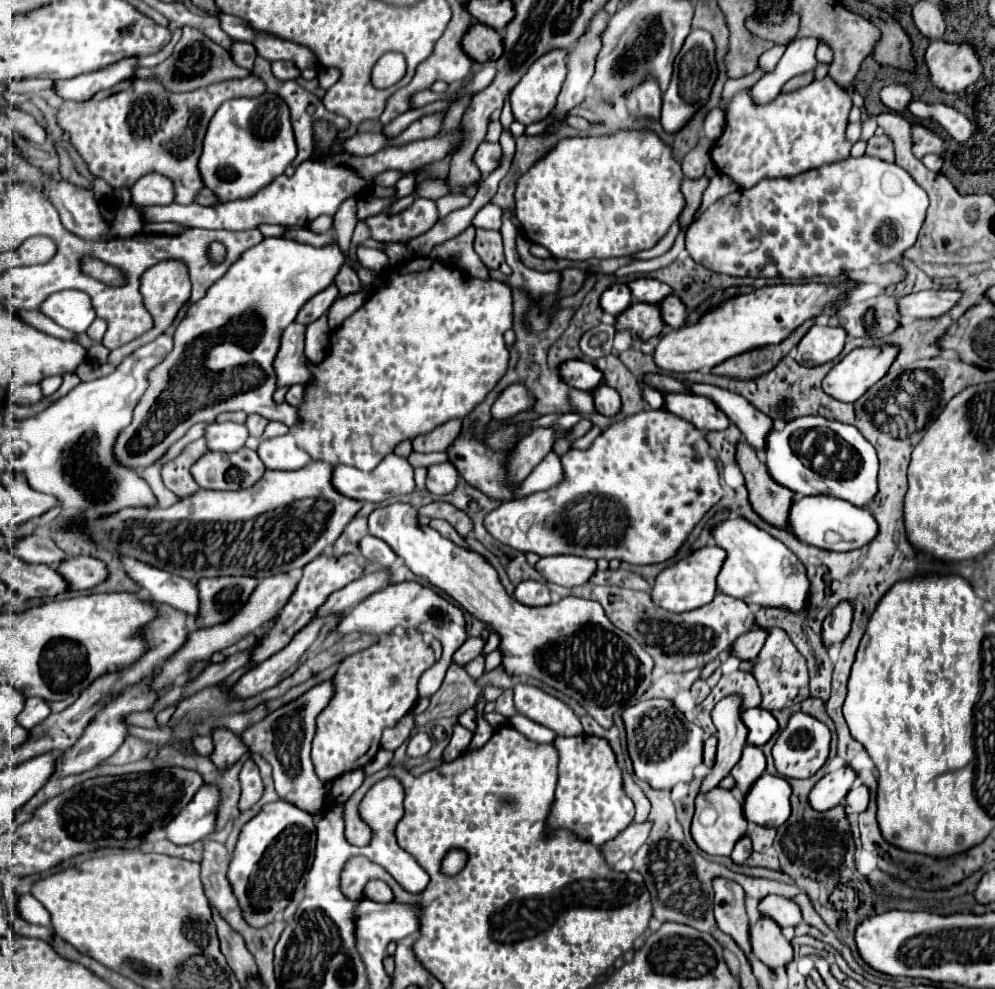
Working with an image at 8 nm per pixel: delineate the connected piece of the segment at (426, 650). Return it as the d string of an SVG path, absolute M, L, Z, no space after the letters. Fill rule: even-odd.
M409 630L405 636L383 636L367 650L345 658L333 676L335 694L317 718L317 732L311 748L317 776L331 782L353 770L353 766L363 766L363 762L367 762L367 750L379 746L381 730L395 726L397 720L413 708L417 700L417 682L433 664L433 650L423 642L417 630Z

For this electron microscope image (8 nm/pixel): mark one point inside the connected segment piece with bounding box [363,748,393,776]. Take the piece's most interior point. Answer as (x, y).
(384, 757)

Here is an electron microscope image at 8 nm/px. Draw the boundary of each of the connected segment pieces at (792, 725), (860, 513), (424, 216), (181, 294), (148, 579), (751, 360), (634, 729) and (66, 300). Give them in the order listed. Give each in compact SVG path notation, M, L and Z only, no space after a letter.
M797 712L791 716L787 728L779 734L773 746L773 760L779 774L787 778L811 778L829 758L831 730L817 718L805 712Z
M803 496L795 498L789 512L789 530L803 542L825 548L847 552L869 544L875 538L877 524L873 514L867 508L857 508L847 500L839 500L833 496Z
M415 198L413 206L399 214L387 214L387 210L385 210L377 216L365 218L363 222L367 224L373 240L407 242L407 240L423 234L437 222L437 208L435 208L433 200Z
M167 260L167 262L159 262L159 264L151 266L149 270L143 272L143 276L141 276L139 282L141 282L139 292L141 292L141 296L143 296L143 304L145 304L145 308L149 310L149 314L153 316L155 326L153 326L145 336L135 338L133 342L129 342L129 344L125 344L125 346L121 346L121 348L117 348L117 350L111 350L107 362L113 364L113 366L117 366L125 356L129 356L129 354L131 354L133 350L137 350L139 346L143 346L143 344L155 340L159 334L163 334L163 332L173 324L173 320L175 320L179 308L191 298L191 280L189 280L189 274L187 274L185 264L179 262L179 260Z
M121 558L121 562L123 562L125 572L137 584L141 584L145 594L149 594L155 602L169 604L175 610L185 612L193 618L199 616L199 590L195 582L179 578L155 566L137 562L133 558Z
M815 318L807 320L799 330L789 334L779 346L755 348L749 354L741 354L741 356L729 358L727 362L721 362L711 372L715 372L715 374L729 374L729 376L735 376L735 378L755 378L755 376L761 376L763 372L771 370L771 366L775 366L783 356L787 356L791 352L791 348L799 344L803 334L813 324L815 324Z
M661 698L641 700L623 712L625 732L627 732L627 752L633 762L637 778L649 782L655 790L671 790L677 782L691 782L693 770L703 762L703 730L693 724L669 702Z
M63 290L51 294L41 304L41 312L49 316L55 324L67 330L75 330L77 334L85 332L97 318L91 306L91 298L81 290Z

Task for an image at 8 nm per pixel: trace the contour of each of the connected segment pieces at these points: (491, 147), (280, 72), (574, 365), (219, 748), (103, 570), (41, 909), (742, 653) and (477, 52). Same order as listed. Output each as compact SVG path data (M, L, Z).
M481 142L477 152L475 152L475 164L479 166L483 176L491 174L497 168L499 158L501 158L499 142Z
M277 60L271 64L271 68L279 80L295 80L301 76L301 70L293 62L287 62L287 60Z
M569 360L561 366L559 372L569 386L583 392L597 390L599 384L603 384L603 372L585 360Z
M225 728L213 732L213 744L215 744L215 750L211 754L211 760L221 772L231 768L239 760L239 756L247 752L247 746L233 732Z
M91 556L67 558L59 564L59 572L69 582L69 590L89 590L109 578L105 562Z
M21 896L17 902L11 902L11 906L15 910L19 910L21 918L31 922L31 924L37 924L37 926L51 926L51 916L47 914L45 906L41 906L33 896Z
M755 628L747 634L743 634L741 638L737 638L737 642L733 644L733 656L739 658L739 660L753 660L761 648L763 648L763 642L767 640L767 628Z
M475 24L463 38L463 50L481 64L491 60L495 62L499 56L503 56L503 38L497 30Z

